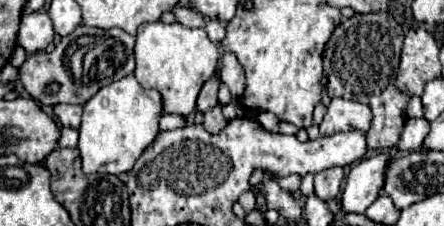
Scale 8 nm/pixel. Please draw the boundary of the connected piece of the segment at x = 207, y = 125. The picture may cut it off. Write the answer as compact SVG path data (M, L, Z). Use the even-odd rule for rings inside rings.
M215 106L215 108L211 108L209 112L205 112L203 128L205 128L209 134L219 134L225 126L227 126L227 120L225 120L223 114L221 114L221 106Z

